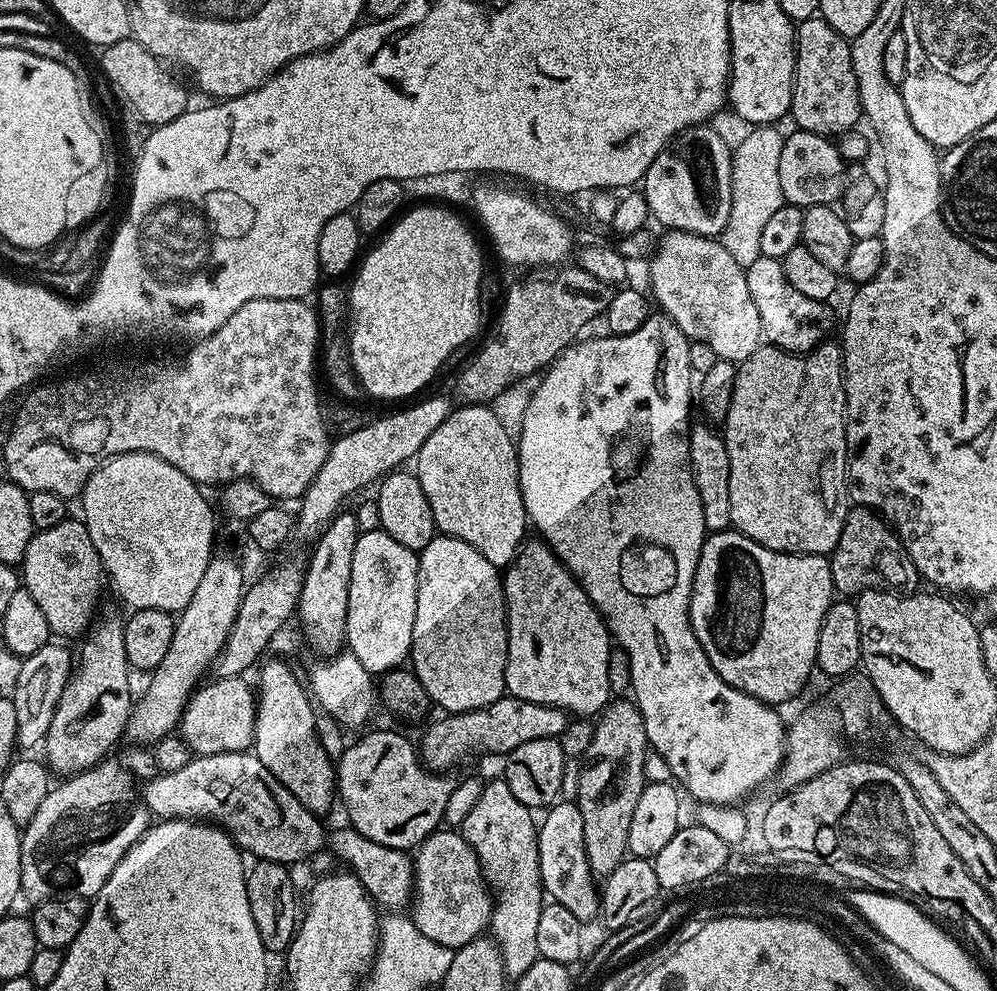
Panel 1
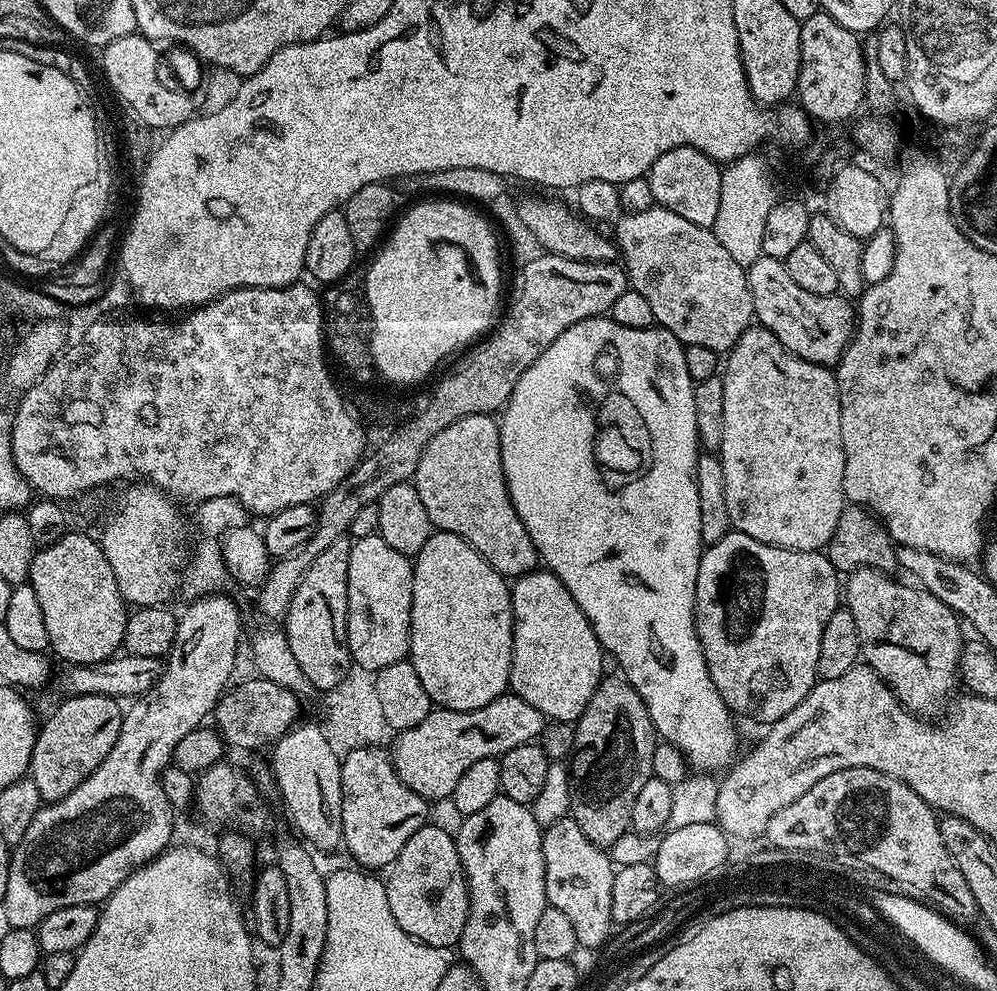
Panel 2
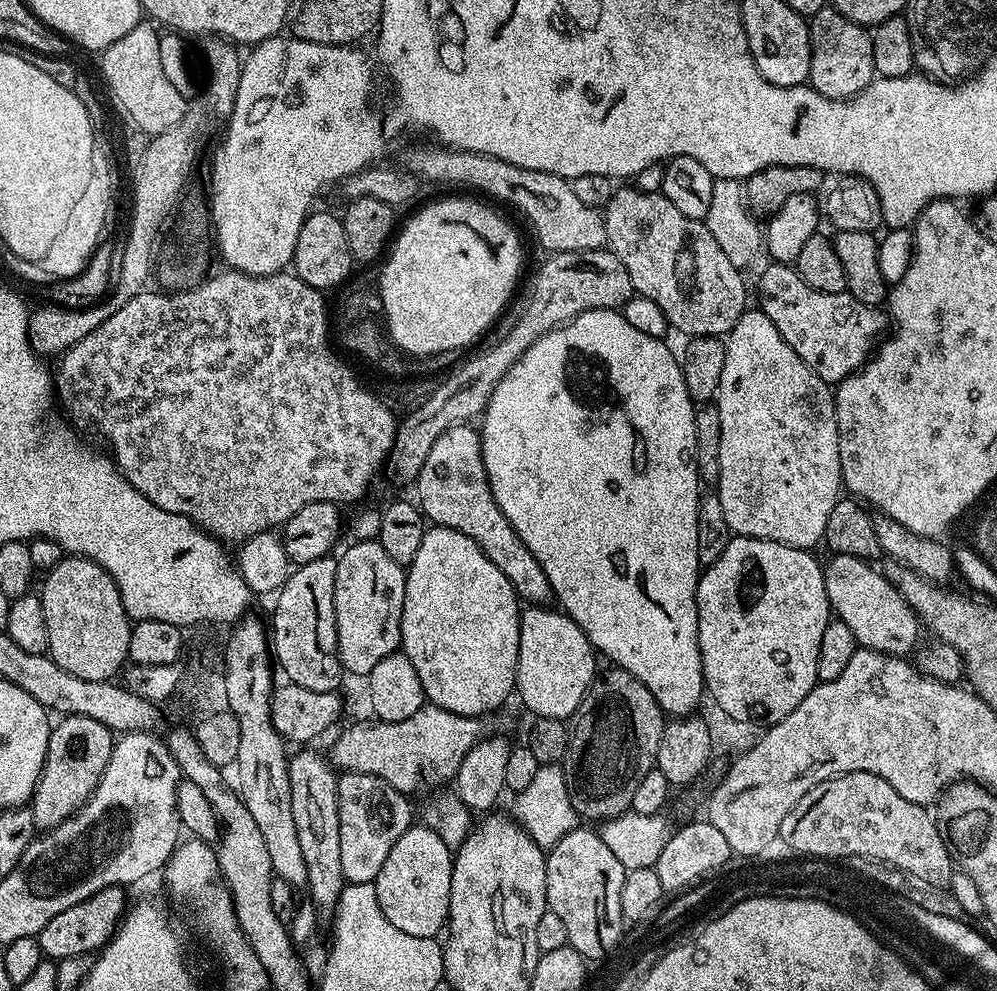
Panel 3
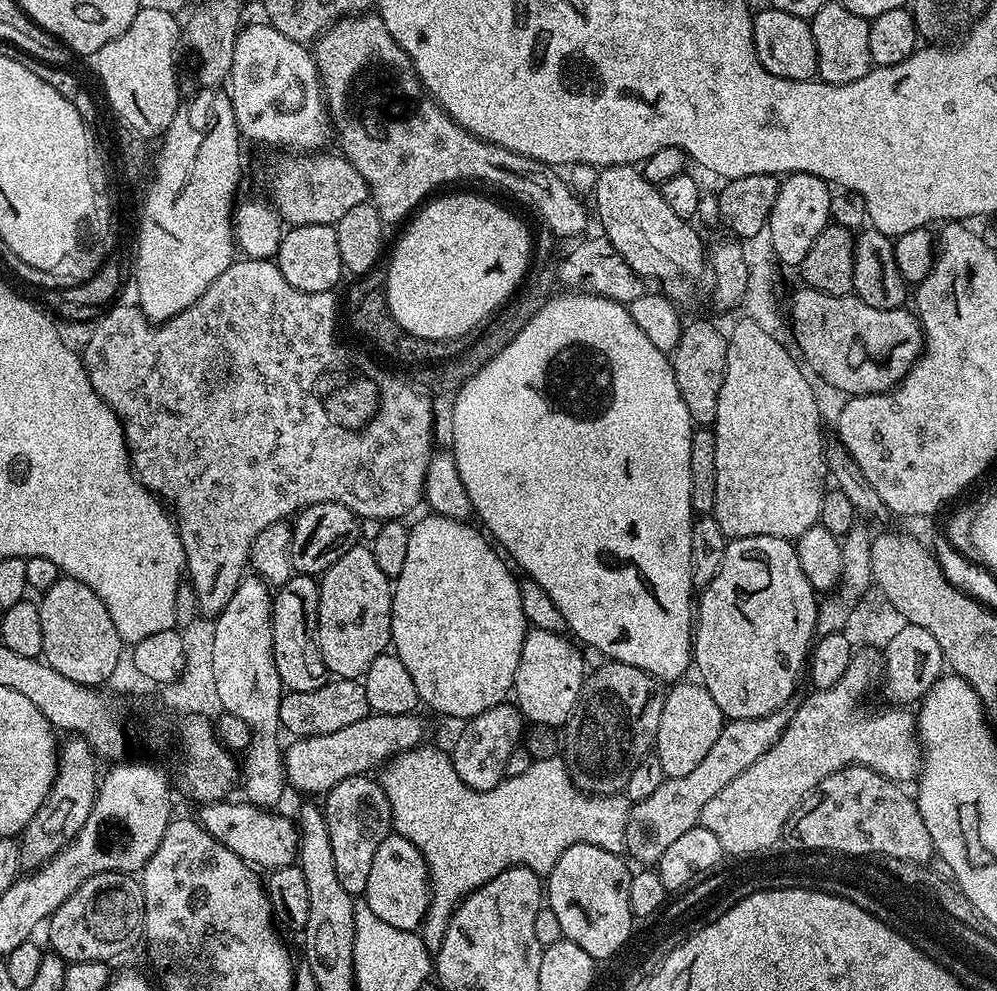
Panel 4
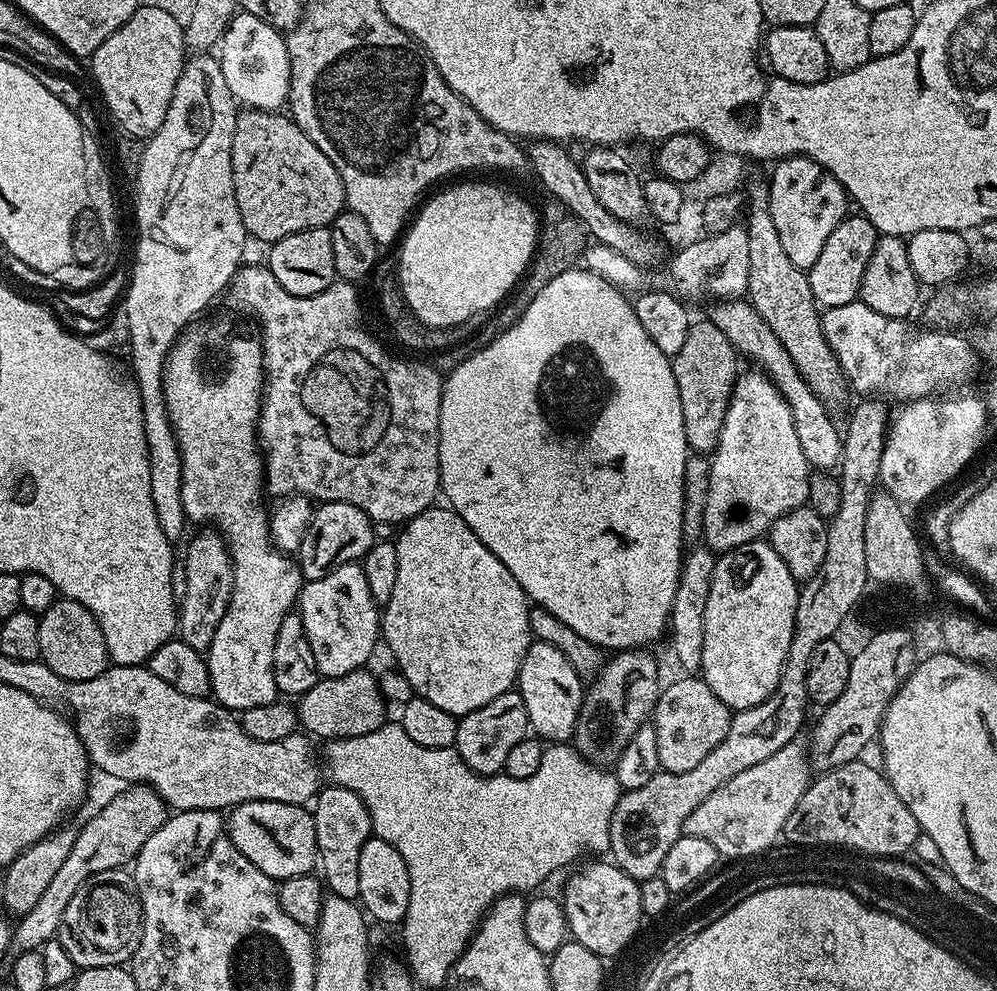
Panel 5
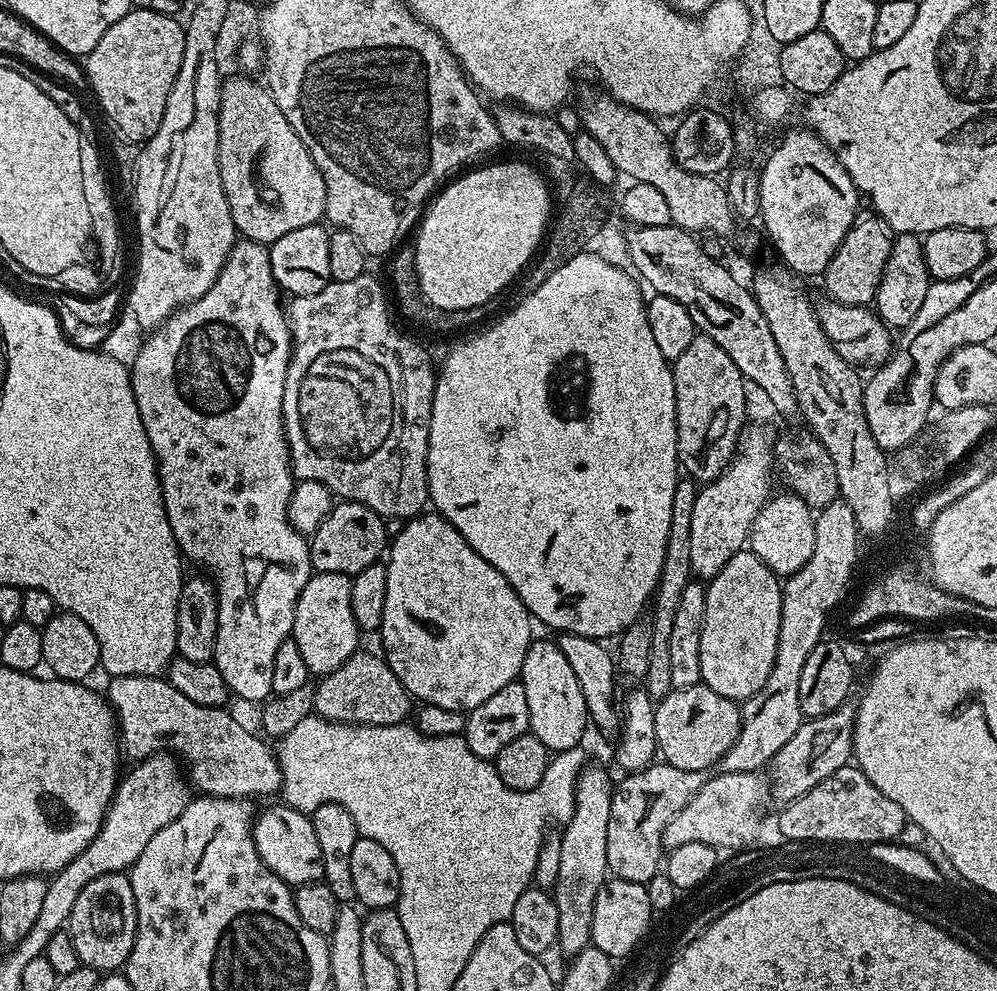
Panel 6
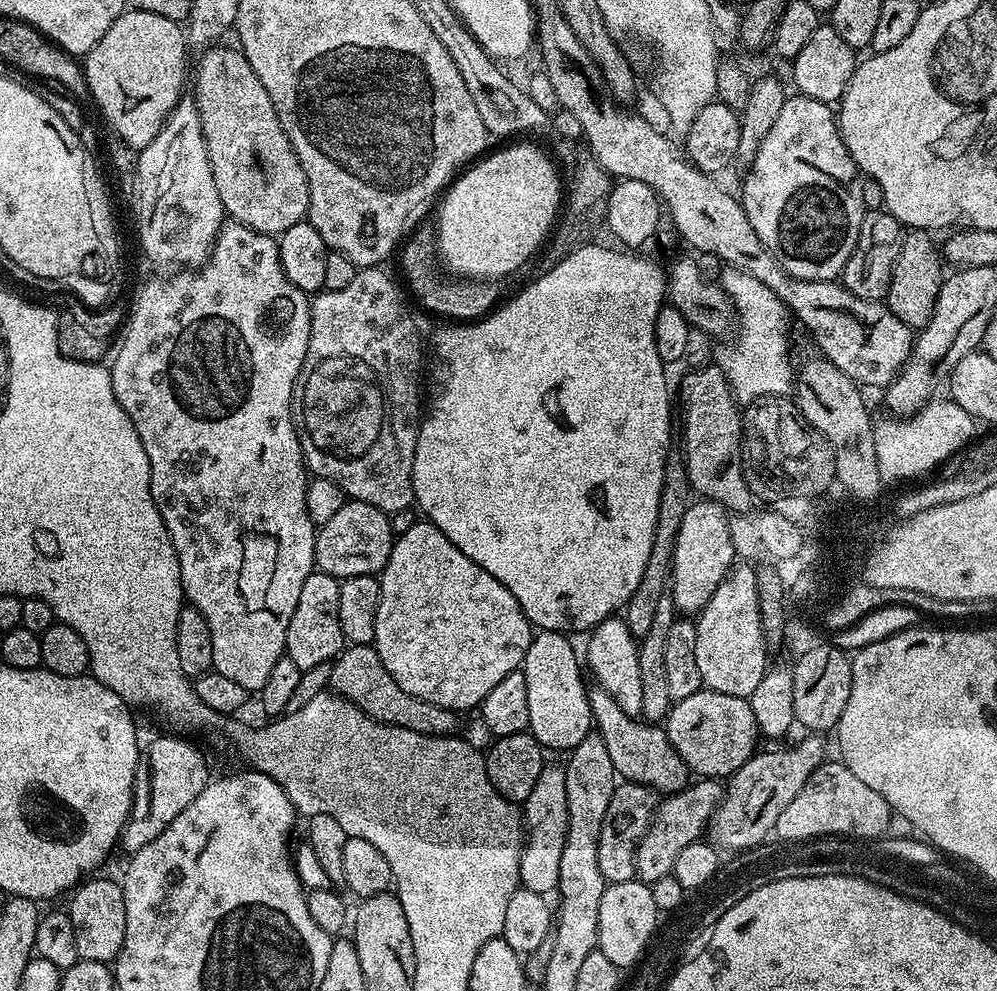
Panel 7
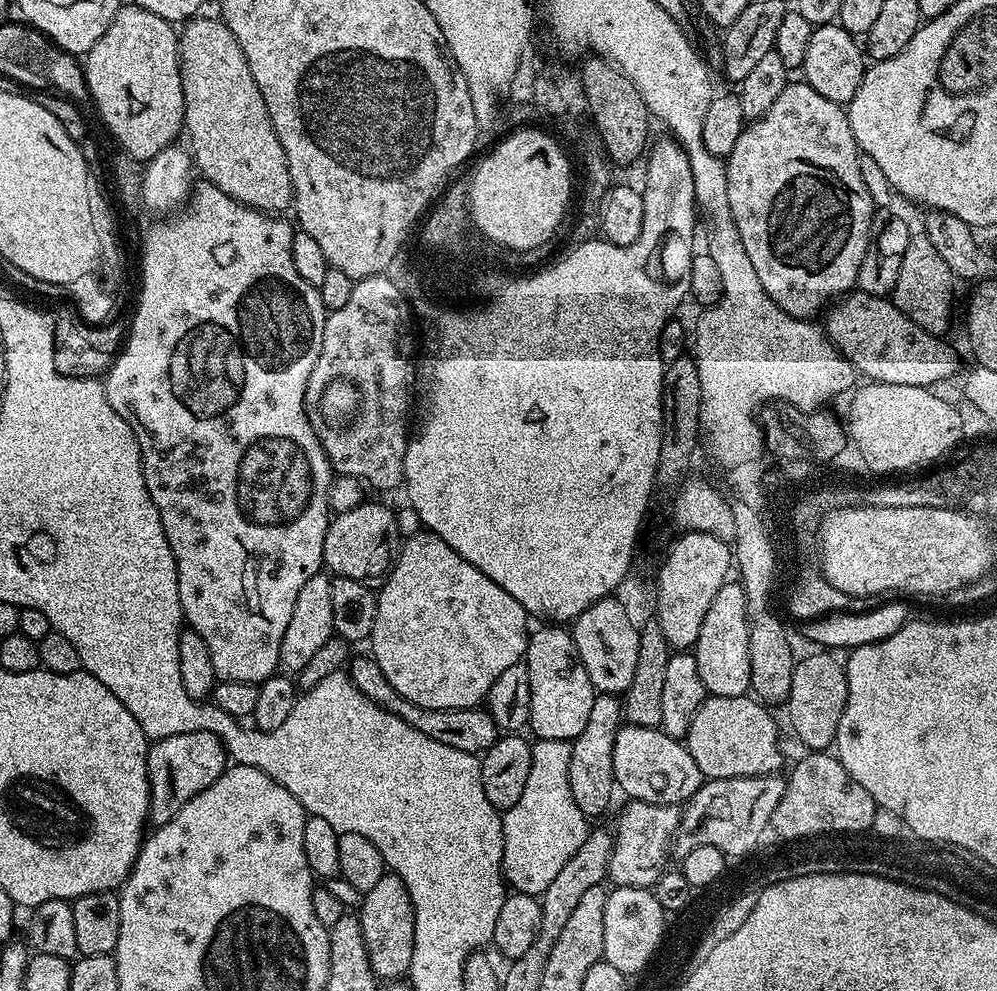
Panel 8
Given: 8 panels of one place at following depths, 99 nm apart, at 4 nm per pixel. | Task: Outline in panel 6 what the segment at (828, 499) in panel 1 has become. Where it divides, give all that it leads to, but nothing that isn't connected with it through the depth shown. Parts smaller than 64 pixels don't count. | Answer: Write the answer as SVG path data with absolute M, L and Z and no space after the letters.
M749 423L740 437L736 455L722 475L717 480L707 481L694 498L694 514L690 518L690 566L697 577L716 576L718 570L722 570L722 566L726 566L726 562L730 562L730 558L734 558L734 554L747 545L758 510L762 510L768 497L773 495L772 476L774 480L774 435L764 424Z

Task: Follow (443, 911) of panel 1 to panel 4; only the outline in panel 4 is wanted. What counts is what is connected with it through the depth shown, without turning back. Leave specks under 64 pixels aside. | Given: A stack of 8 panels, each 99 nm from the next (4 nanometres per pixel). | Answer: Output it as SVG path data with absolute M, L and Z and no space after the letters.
M395 834L382 838L382 846L378 846L378 851L374 854L374 862L370 866L370 875L362 897L366 907L374 910L374 914L378 914L382 922L398 926L398 930L415 932L424 923L429 899L428 868L424 865L424 856L416 849L414 842Z

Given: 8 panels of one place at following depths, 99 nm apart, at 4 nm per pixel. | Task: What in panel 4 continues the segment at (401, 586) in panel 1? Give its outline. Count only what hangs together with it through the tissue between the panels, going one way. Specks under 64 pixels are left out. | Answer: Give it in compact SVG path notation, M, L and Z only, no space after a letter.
M371 547L346 550L334 566L319 577L318 630L316 641L322 662L333 677L360 680L379 655L387 653L392 643L393 581L382 574Z

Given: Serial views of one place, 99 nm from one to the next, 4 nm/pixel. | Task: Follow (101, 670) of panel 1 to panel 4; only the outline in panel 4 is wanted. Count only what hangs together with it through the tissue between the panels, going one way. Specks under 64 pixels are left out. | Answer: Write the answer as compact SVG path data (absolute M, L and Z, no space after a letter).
M73 735L59 745L56 780L52 783L50 794L42 802L38 814L30 818L18 839L20 842L20 863L25 869L35 870L45 864L54 854L61 852L76 837L78 830L86 826L90 810L96 801L98 791L98 757L82 736Z

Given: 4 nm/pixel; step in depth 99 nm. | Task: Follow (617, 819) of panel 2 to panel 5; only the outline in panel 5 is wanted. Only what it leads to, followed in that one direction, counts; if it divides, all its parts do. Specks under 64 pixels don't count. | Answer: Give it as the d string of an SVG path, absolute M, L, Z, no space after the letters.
M647 647L617 651L601 663L592 677L580 703L576 719L574 747L584 759L598 768L607 769L618 762L626 742L634 738L637 730L656 711L656 699L660 697L662 679L660 668Z

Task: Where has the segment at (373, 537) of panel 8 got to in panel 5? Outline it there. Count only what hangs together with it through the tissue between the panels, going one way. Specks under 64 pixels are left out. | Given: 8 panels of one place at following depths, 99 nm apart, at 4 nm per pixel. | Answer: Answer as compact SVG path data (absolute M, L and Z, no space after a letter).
M330 500L321 503L312 513L306 538L302 538L302 546L298 553L301 577L305 581L326 578L326 574L338 566L363 561L374 543L372 523L373 520L369 516L358 510L358 506L350 506L350 502Z

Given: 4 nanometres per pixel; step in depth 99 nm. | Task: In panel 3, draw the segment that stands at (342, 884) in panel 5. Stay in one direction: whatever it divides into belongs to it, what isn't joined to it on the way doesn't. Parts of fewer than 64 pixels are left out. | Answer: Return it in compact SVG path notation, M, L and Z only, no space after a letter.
M346 772L337 779L336 793L338 794L338 842L342 842L342 874L345 881L350 884L371 884L378 878L378 870L382 870L382 862L386 862L394 842L398 842L398 838L402 838L402 834L406 834L406 830L413 827L412 808L408 805L409 797L405 793L394 790L394 786L390 786L390 782L386 782L377 776L370 774L362 774L361 772Z

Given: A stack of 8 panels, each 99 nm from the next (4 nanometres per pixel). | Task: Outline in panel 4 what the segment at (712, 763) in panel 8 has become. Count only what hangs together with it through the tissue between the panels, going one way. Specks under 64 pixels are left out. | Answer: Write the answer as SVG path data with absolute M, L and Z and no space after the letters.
M676 682L672 689L664 692L664 705L662 706L662 718L658 722L658 734L654 745L656 761L662 766L665 777L673 776L682 778L706 758L706 754L718 742L718 734L722 734L726 718L722 710L718 710L714 698L704 685L699 682L684 684Z

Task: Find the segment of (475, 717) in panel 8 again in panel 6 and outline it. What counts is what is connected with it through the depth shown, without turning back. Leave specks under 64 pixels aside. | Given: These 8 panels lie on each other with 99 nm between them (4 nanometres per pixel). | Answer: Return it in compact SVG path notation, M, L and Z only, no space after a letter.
M357 650L353 656L346 658L346 662L342 662L342 666L338 666L338 670L334 670L328 676L319 677L318 683L315 685L316 693L312 703L315 715L339 724L373 724L374 726L404 724L410 714L412 704L414 705L412 697L402 686L397 675L390 670L388 661L384 659L383 655L376 653L375 656L372 652L364 651Z

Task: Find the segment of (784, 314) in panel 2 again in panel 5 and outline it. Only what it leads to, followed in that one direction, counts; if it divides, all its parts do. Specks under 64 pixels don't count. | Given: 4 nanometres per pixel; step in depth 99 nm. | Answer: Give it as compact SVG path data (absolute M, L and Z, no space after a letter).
M859 300L846 302L846 306L834 306L823 309L820 317L820 329L834 350L834 358L848 379L849 389L853 393L861 392L864 398L889 398L893 396L899 402L907 402L913 398L928 398L940 394L948 384L960 384L970 379L976 372L976 352L969 342L956 332L919 332L907 319L887 320L882 314L870 310Z

